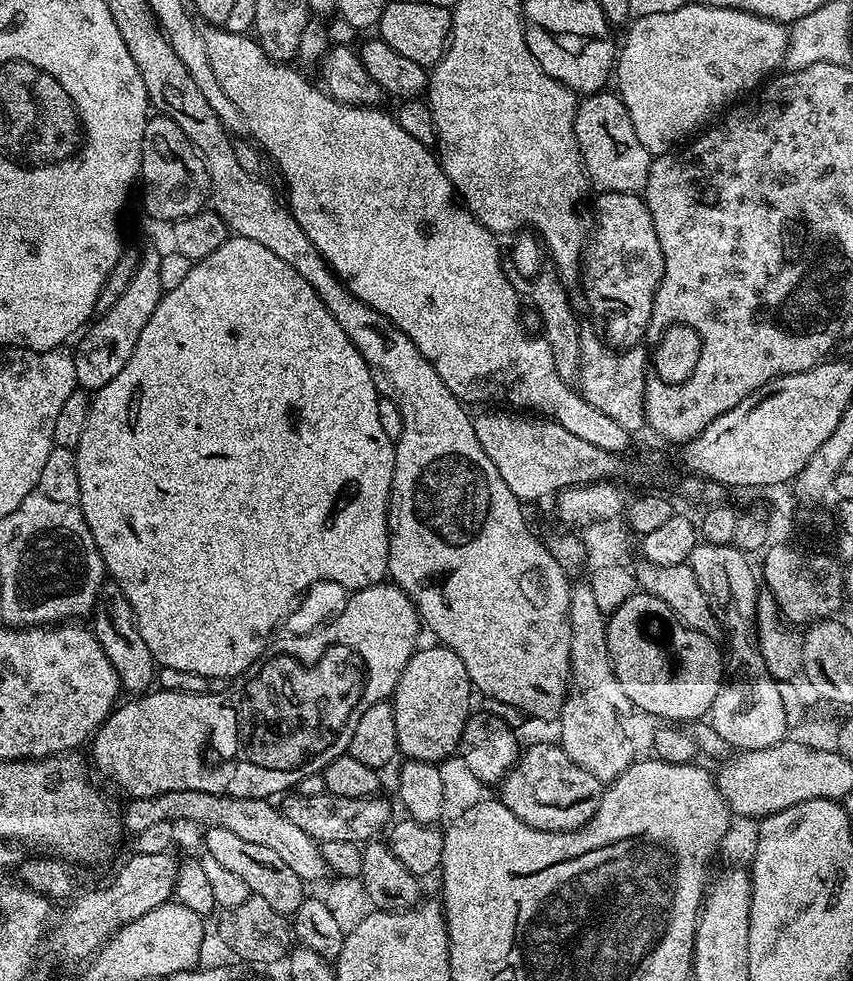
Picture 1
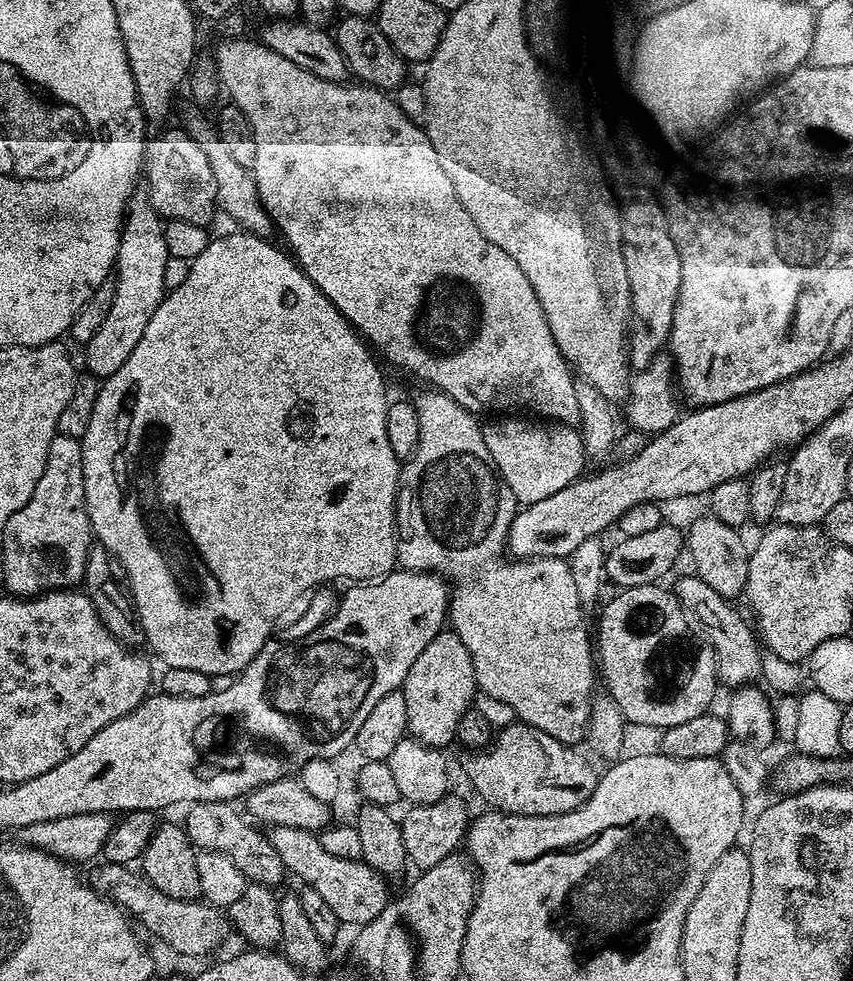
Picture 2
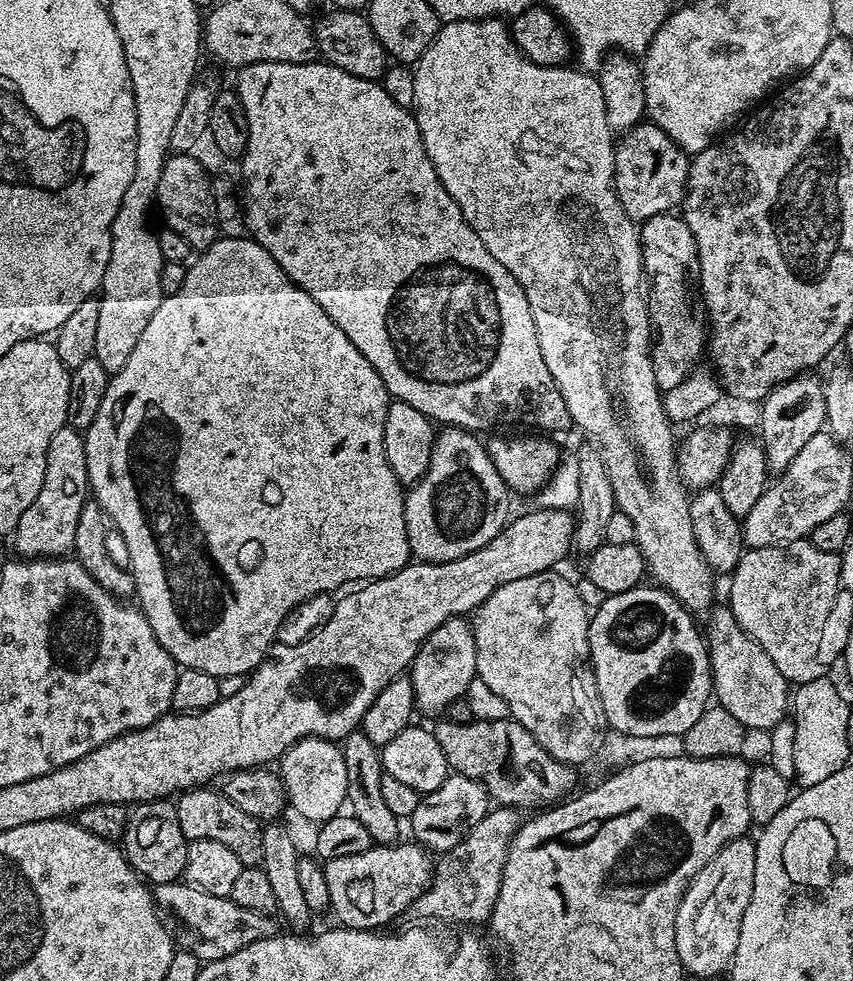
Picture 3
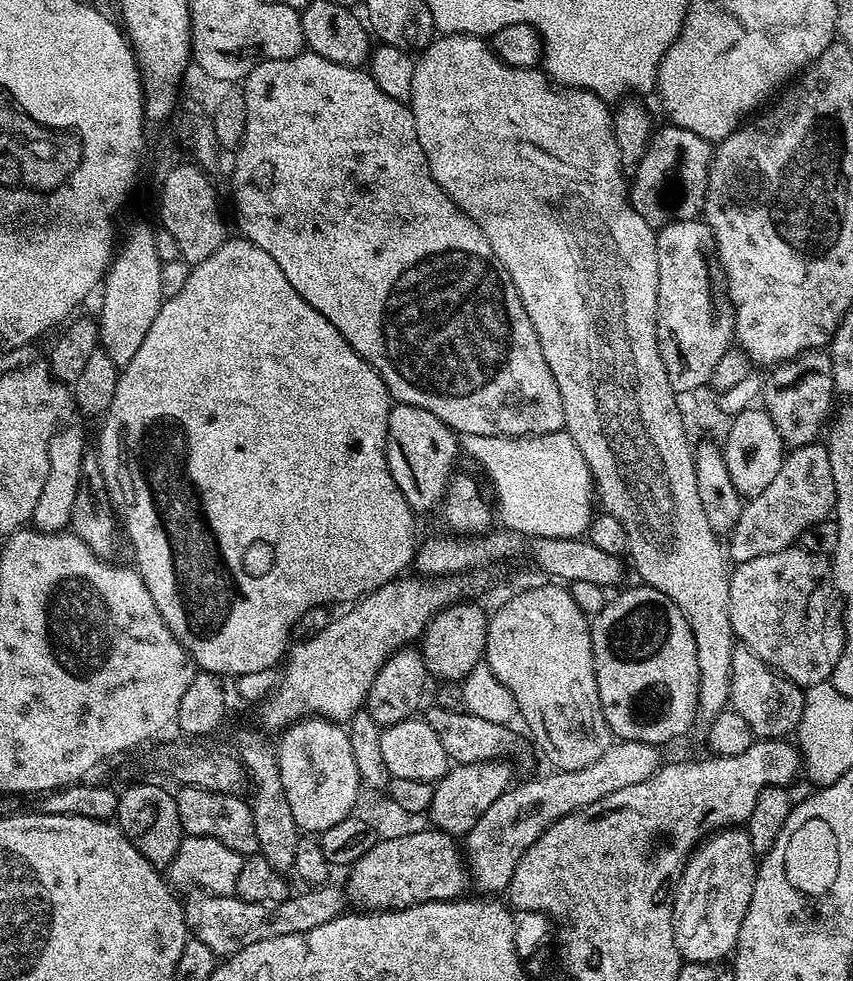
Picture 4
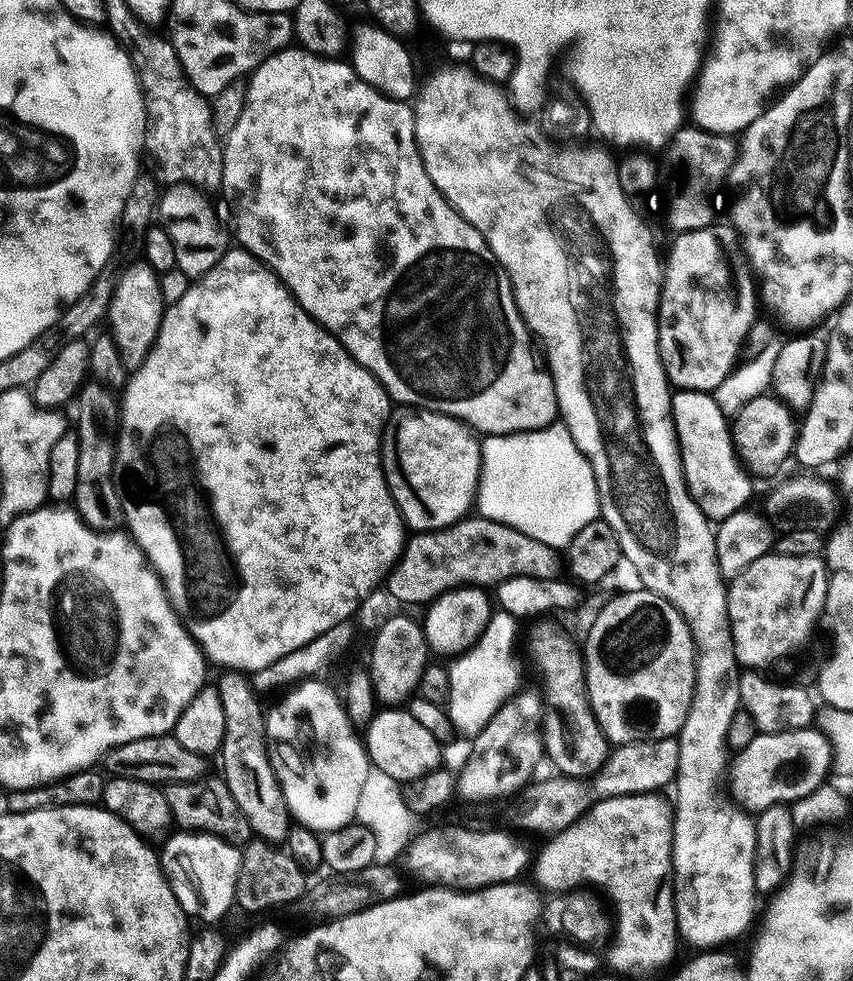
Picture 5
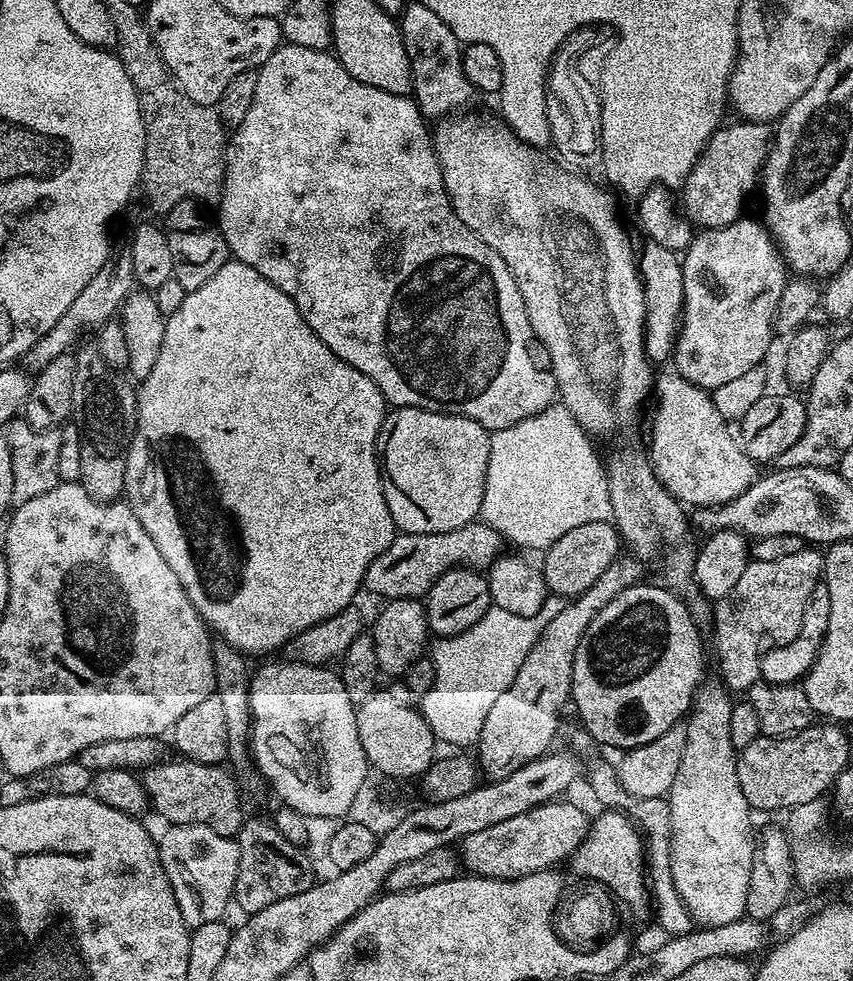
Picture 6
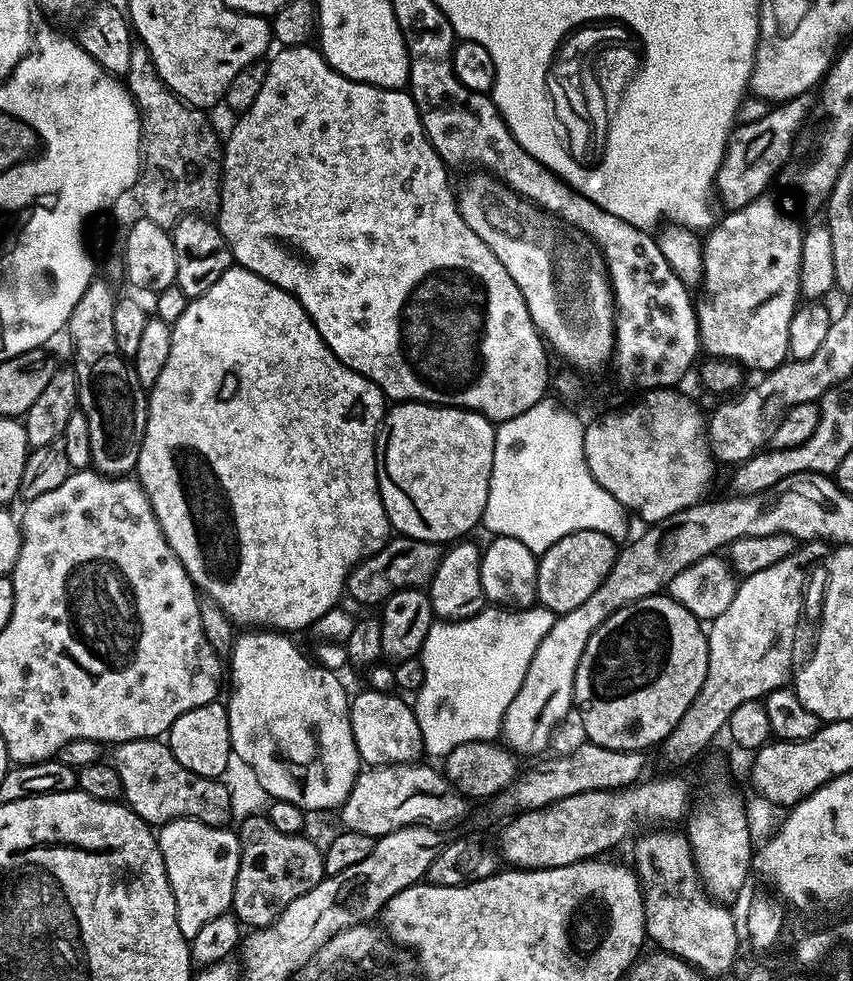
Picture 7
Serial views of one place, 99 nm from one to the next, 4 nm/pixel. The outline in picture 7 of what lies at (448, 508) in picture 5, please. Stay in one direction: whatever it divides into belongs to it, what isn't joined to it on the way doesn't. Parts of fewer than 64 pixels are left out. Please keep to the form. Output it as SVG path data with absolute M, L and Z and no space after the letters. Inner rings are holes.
M396 402L385 411L380 431L376 433L376 477L380 483L380 497L388 515L389 525L399 535L434 542L441 546L459 541L475 524L479 525L486 510L487 492L490 490L491 467L494 465L494 448L497 425L487 420L480 412L471 408L449 408L443 404L421 404L419 402Z

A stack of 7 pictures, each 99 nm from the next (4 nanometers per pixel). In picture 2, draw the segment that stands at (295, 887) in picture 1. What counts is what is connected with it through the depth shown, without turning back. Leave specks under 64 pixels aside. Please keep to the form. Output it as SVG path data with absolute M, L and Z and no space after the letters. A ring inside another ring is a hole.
M227 800L193 804L187 809L188 817L182 820L182 827L197 849L226 854L226 858L230 858L230 862L234 862L234 866L242 870L249 882L277 886L286 877L282 858L272 845L271 839L258 832L254 828L256 826L250 823L249 817L241 809L240 813L236 807L235 803Z

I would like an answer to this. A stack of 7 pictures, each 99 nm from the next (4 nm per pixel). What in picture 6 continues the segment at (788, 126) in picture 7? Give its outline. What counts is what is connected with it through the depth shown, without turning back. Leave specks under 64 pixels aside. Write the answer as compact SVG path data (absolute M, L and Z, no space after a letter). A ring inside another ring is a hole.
M764 122L736 123L740 124L732 124L729 128L727 126L717 128L716 133L710 137L700 152L700 157L694 162L690 174L684 179L682 212L697 229L730 226L734 221L741 219L743 212L740 211L744 208L744 199L747 198L748 192L755 193L757 191L758 177L761 175L770 147L770 128Z

